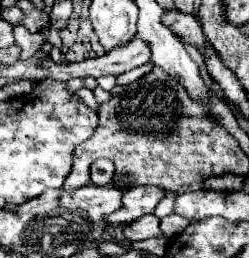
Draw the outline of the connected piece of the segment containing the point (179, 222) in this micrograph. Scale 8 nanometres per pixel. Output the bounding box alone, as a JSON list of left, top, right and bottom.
[160,213,189,239]

